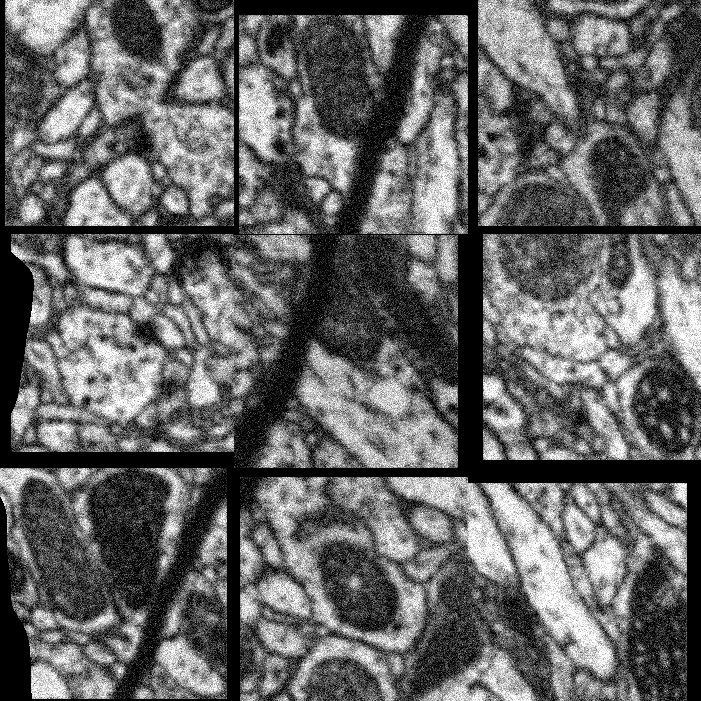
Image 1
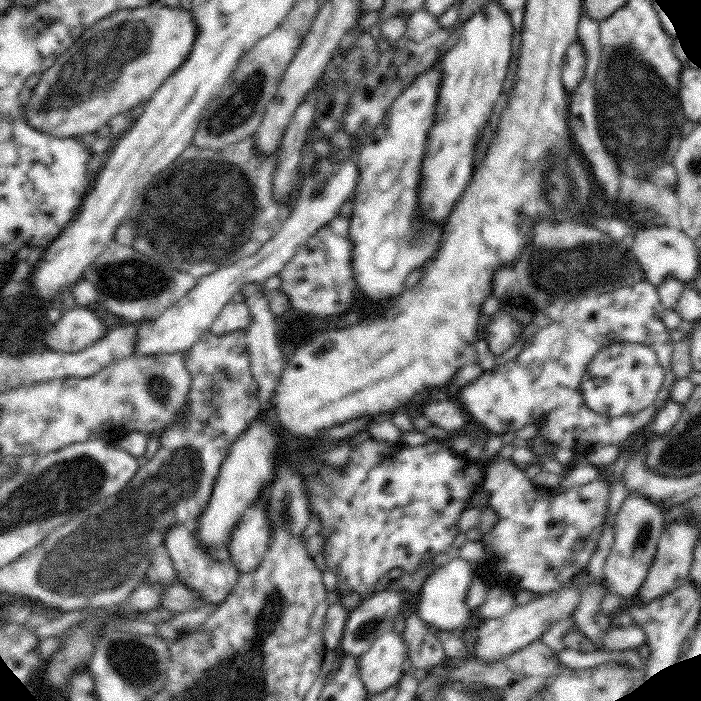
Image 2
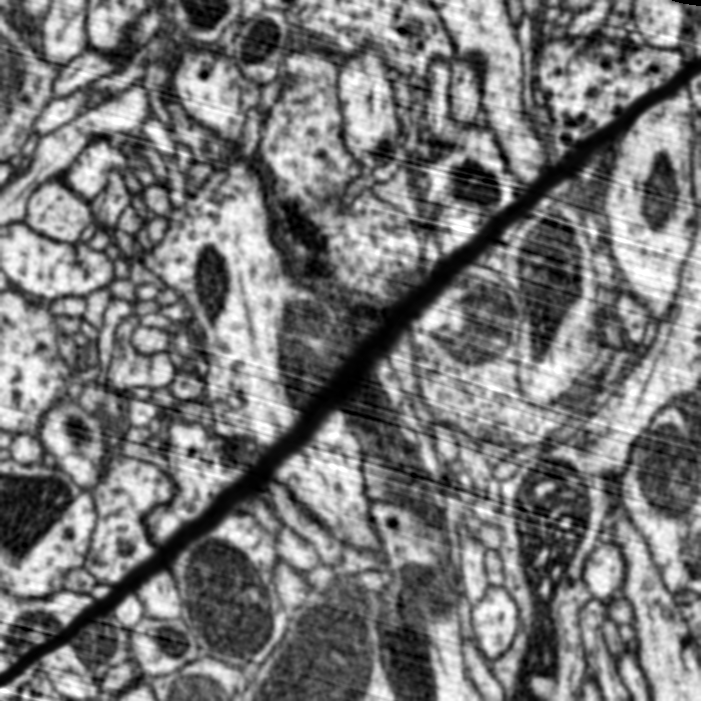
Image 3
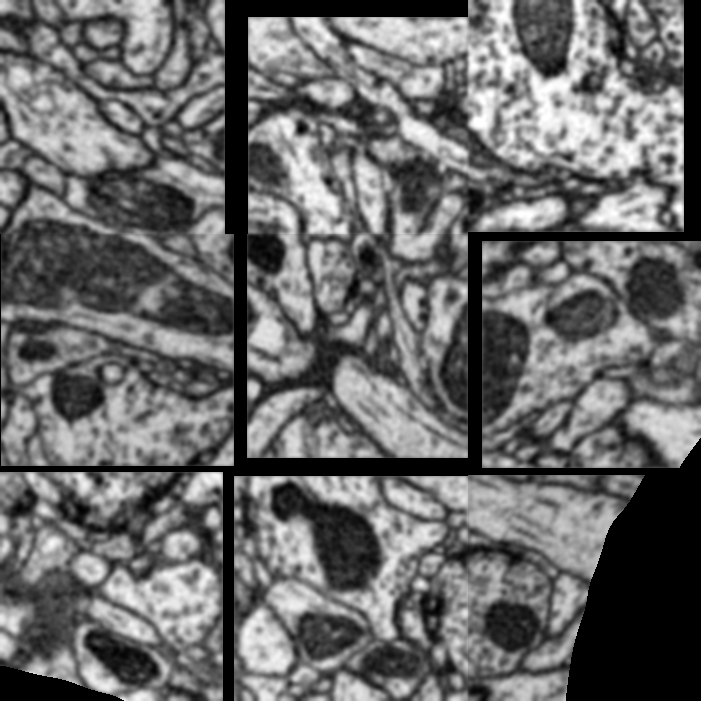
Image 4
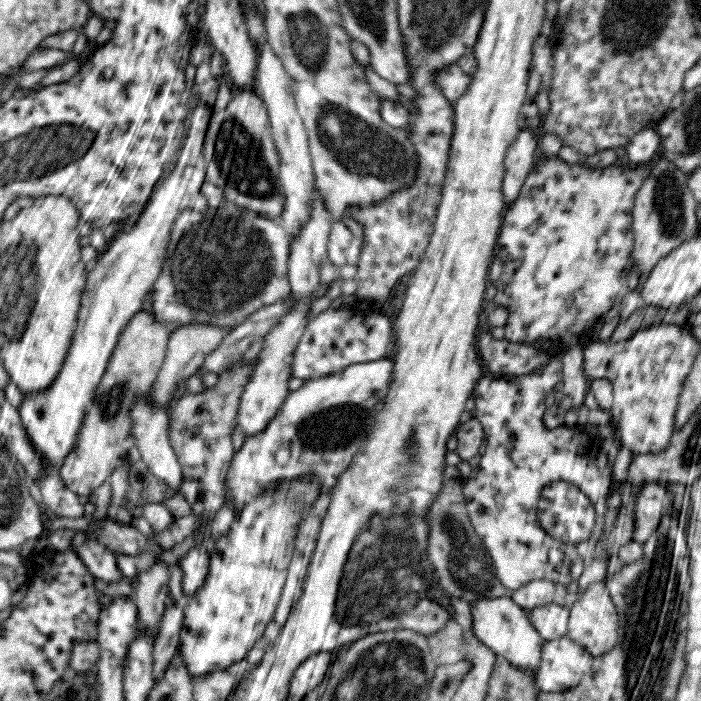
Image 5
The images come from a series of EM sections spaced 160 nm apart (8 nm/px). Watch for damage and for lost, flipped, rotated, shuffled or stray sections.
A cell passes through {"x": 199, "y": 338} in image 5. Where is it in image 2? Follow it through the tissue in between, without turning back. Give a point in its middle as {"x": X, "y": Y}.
{"x": 337, "y": 15}

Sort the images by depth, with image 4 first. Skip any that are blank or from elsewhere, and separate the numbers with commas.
4, 5, 2, 1, 3

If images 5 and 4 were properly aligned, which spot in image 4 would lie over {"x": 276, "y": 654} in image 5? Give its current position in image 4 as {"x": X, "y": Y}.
{"x": 23, "y": 161}

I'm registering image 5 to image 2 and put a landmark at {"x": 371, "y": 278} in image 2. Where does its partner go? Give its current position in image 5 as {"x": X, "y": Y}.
{"x": 362, "y": 375}

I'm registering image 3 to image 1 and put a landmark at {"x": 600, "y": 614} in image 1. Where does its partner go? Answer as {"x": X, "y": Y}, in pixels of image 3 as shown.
{"x": 482, "y": 688}

